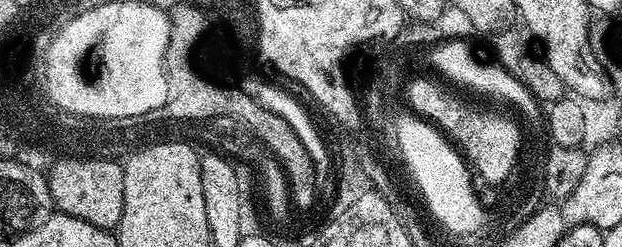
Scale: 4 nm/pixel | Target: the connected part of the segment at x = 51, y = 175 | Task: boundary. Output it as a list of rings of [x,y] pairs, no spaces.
[[[62,156],[47,169],[47,180],[56,212],[83,219],[100,229],[116,230],[123,215],[123,165],[96,157]]]

